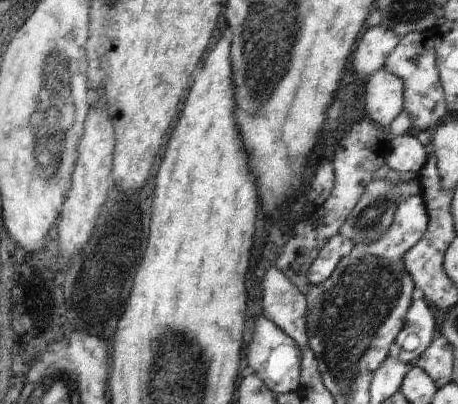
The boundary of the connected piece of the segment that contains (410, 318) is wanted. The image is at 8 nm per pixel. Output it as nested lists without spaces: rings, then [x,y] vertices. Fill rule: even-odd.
[[[424,299],[412,300],[399,335],[395,337],[395,343],[401,348],[398,358],[406,364],[413,364],[415,360],[425,351],[437,337],[435,333],[435,317]],[[415,335],[419,337],[419,345],[413,351],[403,348],[403,341]]]

